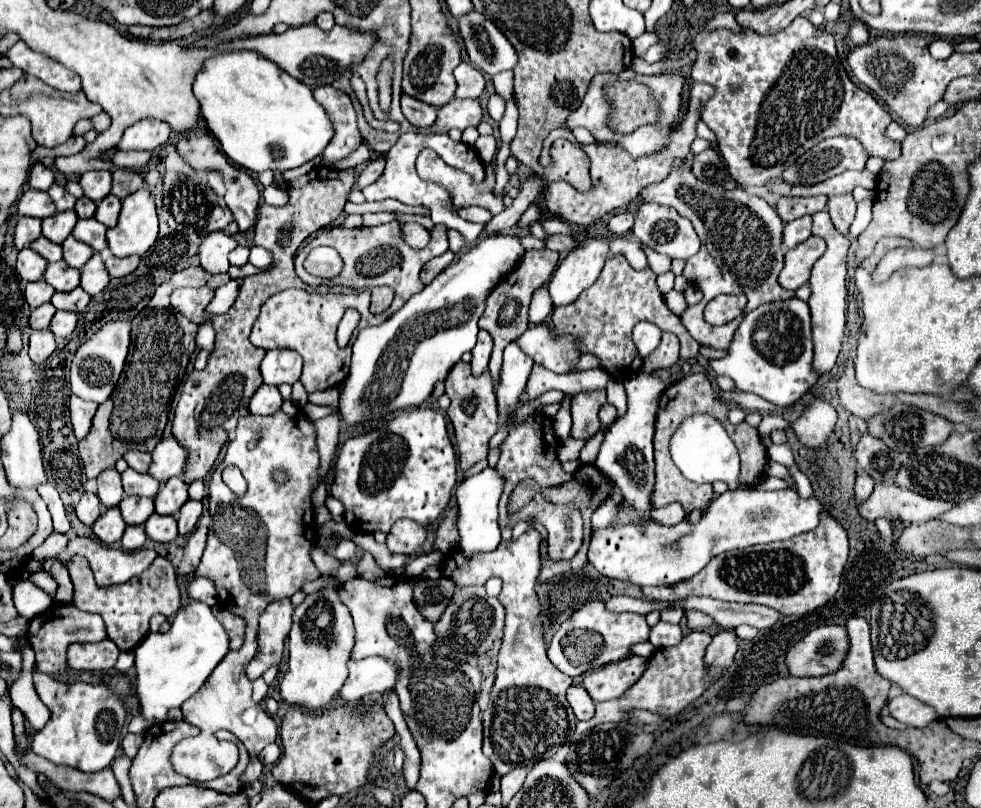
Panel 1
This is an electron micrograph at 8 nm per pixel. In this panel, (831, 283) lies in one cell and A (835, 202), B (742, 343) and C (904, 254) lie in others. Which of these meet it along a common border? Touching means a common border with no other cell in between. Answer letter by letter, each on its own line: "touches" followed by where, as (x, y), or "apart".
A: touches (833, 223)
B: touches (812, 339)
C: apart

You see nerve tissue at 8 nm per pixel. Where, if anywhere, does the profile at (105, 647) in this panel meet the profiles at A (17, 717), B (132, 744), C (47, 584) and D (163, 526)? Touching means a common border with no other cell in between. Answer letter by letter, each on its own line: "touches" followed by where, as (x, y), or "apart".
A: apart
B: apart
C: apart
D: apart

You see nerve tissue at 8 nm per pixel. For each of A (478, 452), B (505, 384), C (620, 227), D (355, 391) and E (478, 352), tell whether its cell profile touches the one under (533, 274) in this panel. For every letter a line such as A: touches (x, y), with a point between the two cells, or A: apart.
A: touches (491, 376)
B: touches (501, 362)
C: apart
D: touches (495, 287)
E: touches (492, 346)

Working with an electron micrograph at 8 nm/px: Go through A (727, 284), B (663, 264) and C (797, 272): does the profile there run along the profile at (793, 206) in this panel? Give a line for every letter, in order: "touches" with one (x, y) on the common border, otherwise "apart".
A: touches (778, 216)
B: apart
C: apart

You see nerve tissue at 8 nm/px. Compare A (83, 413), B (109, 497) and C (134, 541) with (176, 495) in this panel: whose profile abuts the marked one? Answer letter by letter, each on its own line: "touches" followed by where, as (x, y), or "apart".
A: apart
B: apart
C: apart

